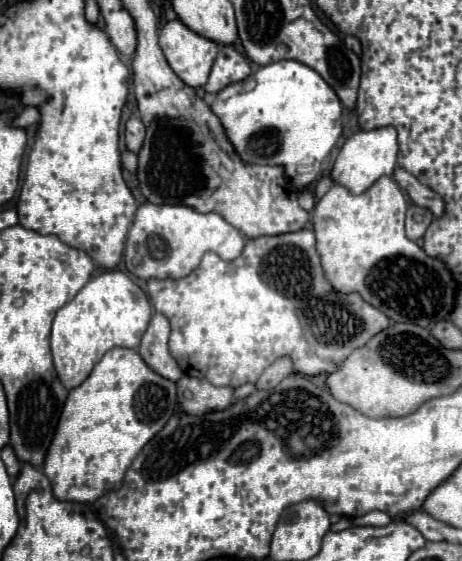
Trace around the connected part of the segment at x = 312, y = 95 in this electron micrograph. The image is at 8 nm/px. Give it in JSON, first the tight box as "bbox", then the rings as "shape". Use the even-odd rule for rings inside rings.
{"bbox":[212,60,344,188],"shape":[[[278,60],[258,68],[248,80],[226,86],[212,102],[244,162],[284,166],[296,188],[306,188],[320,174],[320,164],[342,136],[344,106],[326,80],[296,60]]]}

